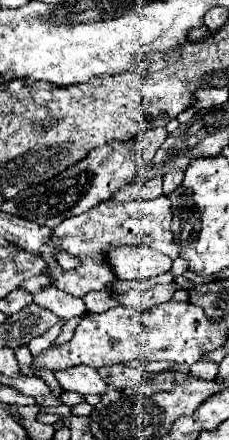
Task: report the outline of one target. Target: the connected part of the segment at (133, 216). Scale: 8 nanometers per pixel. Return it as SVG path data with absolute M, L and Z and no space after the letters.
M159 196L159 198L149 200L149 202L143 202L143 200L133 200L133 202L107 200L107 202L97 204L89 212L83 212L75 218L67 218L63 224L53 228L53 238L55 238L55 244L59 244L65 250L69 250L71 254L79 256L83 260L83 266L79 270L65 272L65 270L61 270L61 266L57 266L57 262L53 262L51 252L43 252L45 254L43 258L49 266L47 274L51 274L55 278L53 286L63 288L63 290L71 292L73 296L81 298L91 290L103 290L105 286L115 282L115 276L105 262L105 250L111 246L135 244L141 248L157 250L157 252L175 260L179 256L179 248L173 242L171 218L173 218L173 212L171 212L171 202L167 196Z

